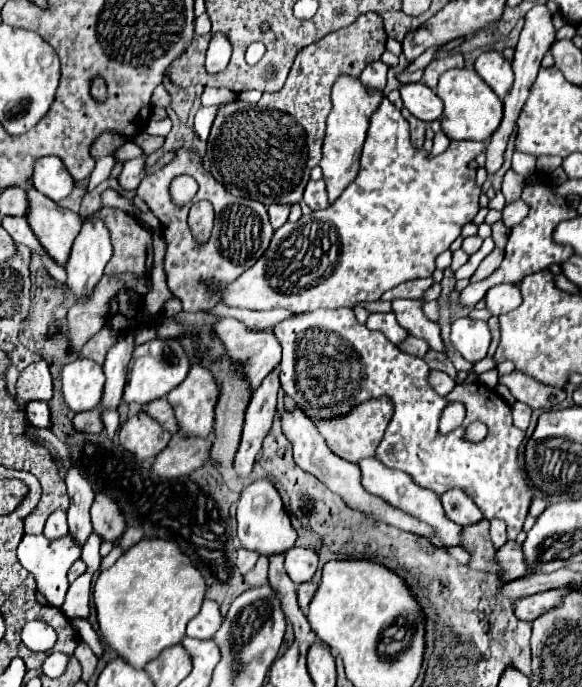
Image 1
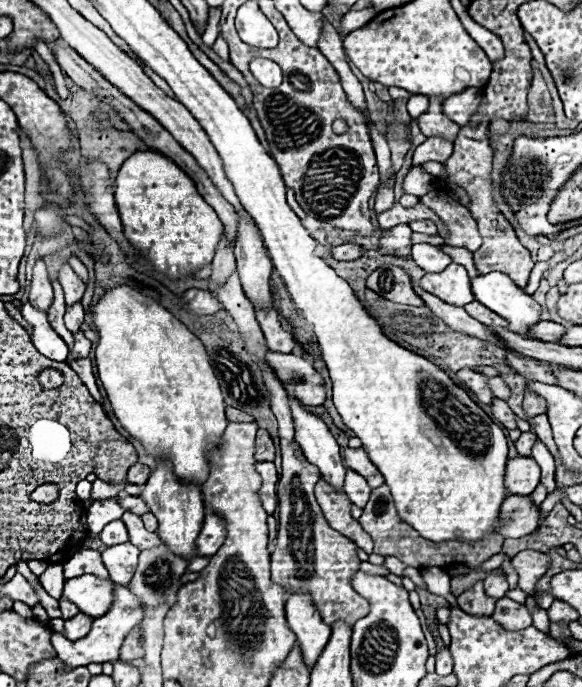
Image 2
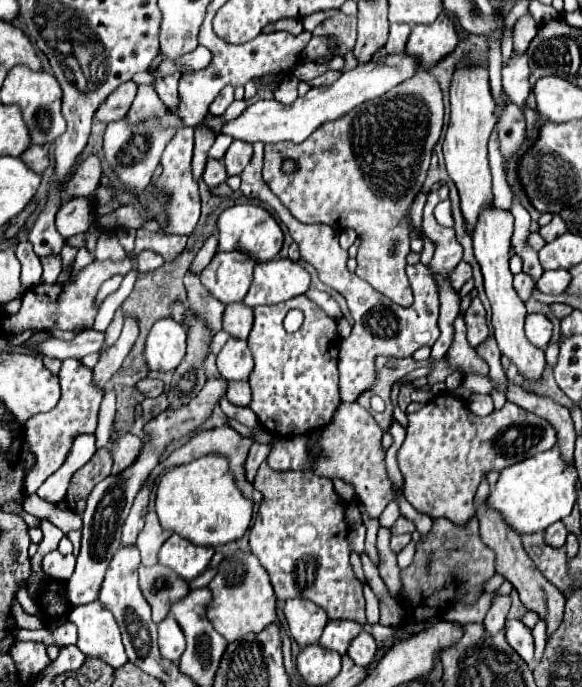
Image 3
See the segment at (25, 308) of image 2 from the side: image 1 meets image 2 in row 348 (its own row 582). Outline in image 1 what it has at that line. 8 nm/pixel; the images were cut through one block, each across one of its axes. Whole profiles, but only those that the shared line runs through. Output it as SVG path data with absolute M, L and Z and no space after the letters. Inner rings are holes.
M36 534L36 536L24 536L20 546L18 546L18 560L20 564L34 574L36 584L38 584L38 592L42 592L48 598L48 604L52 606L62 606L64 604L64 596L69 587L67 578L70 566L80 558L80 546L74 542L74 538L70 534L58 538L58 540L48 540L44 534Z

